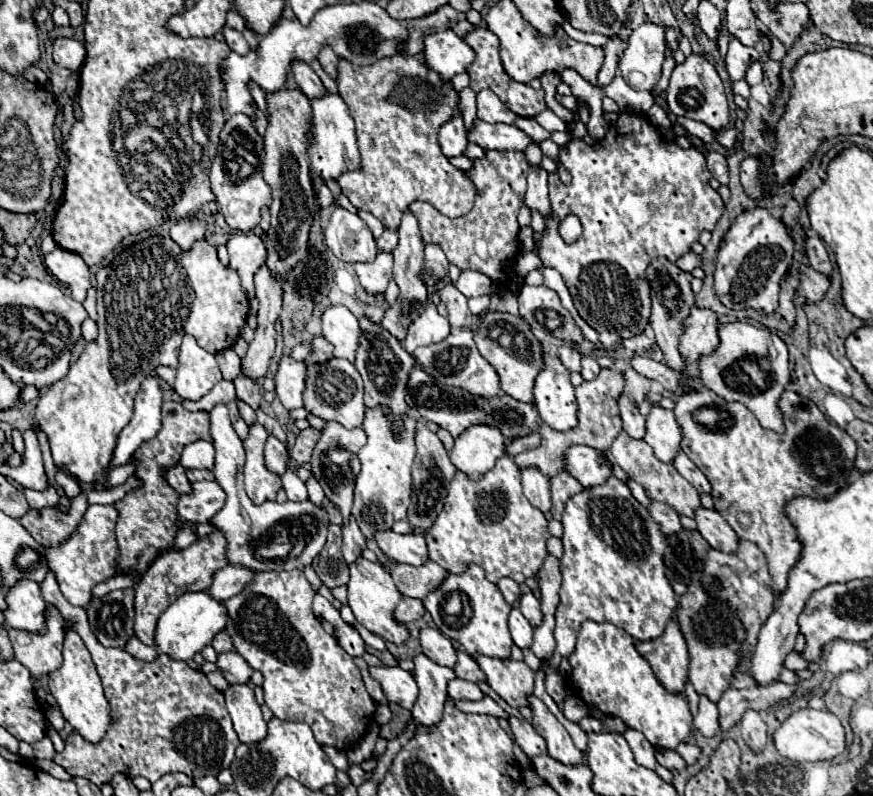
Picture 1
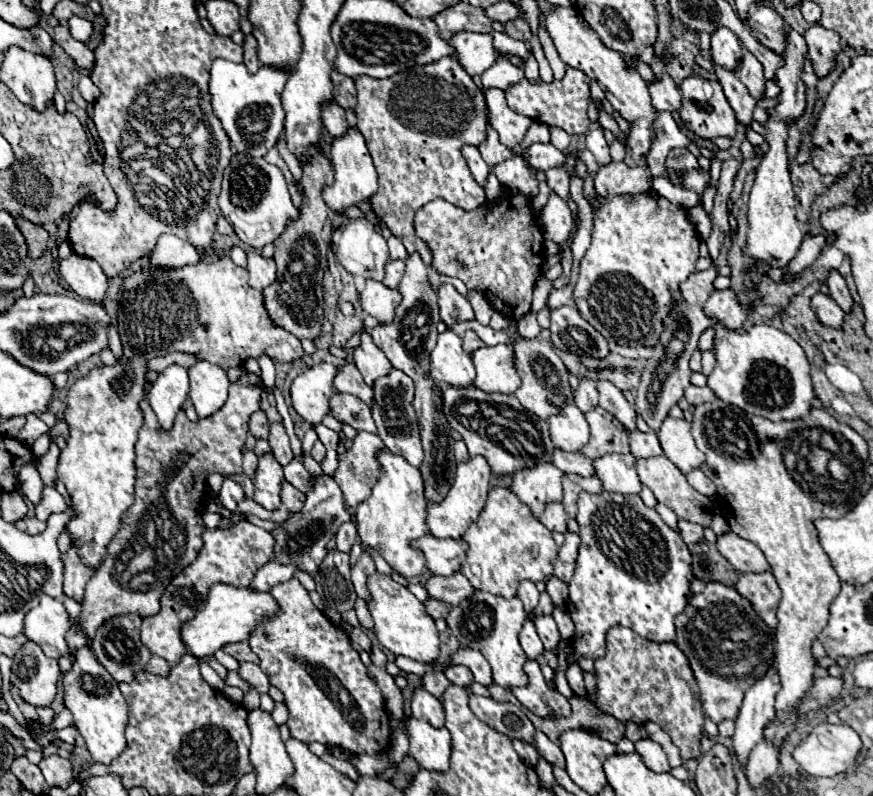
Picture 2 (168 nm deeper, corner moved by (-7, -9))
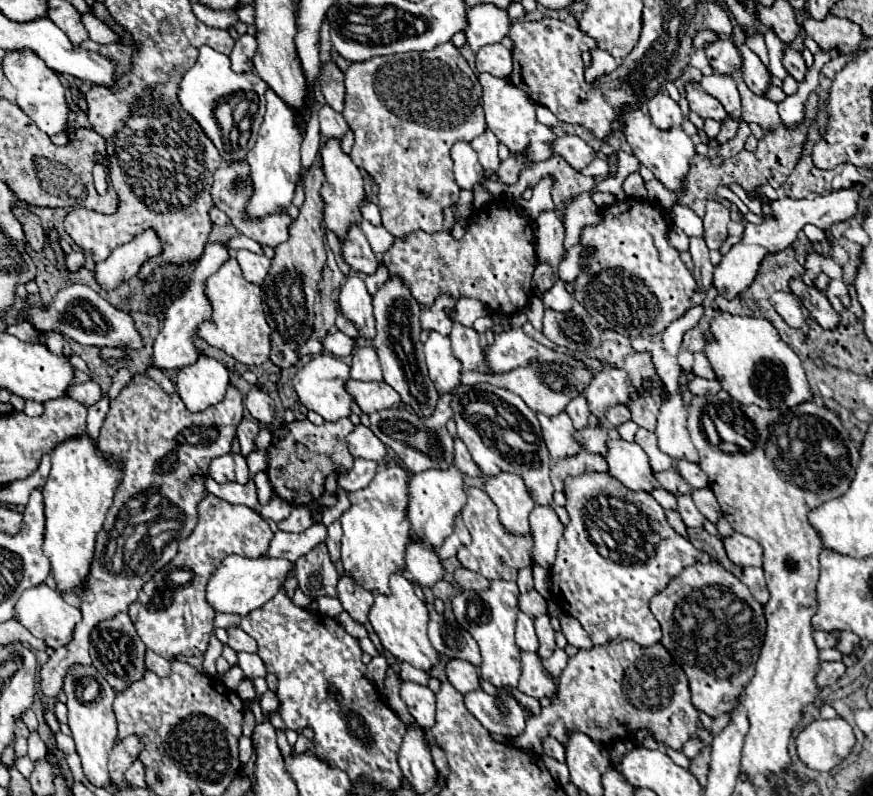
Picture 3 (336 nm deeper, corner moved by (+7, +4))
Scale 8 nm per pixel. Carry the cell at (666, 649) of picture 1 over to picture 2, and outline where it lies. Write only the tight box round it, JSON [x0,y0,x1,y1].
[590,626,704,760]

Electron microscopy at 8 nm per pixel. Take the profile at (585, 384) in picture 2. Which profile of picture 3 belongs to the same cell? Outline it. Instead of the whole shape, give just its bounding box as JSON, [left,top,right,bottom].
[566,395,590,431]

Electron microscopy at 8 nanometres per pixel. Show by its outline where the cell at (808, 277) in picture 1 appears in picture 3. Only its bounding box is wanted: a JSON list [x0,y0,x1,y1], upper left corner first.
[788,279,840,329]

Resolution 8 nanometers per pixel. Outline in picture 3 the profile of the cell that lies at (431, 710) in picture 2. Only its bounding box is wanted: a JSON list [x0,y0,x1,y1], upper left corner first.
[400,683,436,729]

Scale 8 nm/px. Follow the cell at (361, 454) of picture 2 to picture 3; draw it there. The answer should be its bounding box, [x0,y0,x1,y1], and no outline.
[346,425,386,461]

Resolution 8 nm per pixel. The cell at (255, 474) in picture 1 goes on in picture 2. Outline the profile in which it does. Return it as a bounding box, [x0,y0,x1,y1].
[252,452,284,510]

